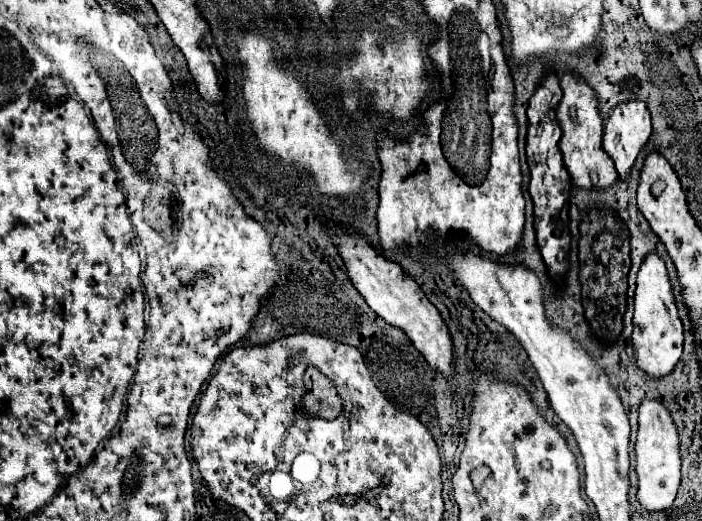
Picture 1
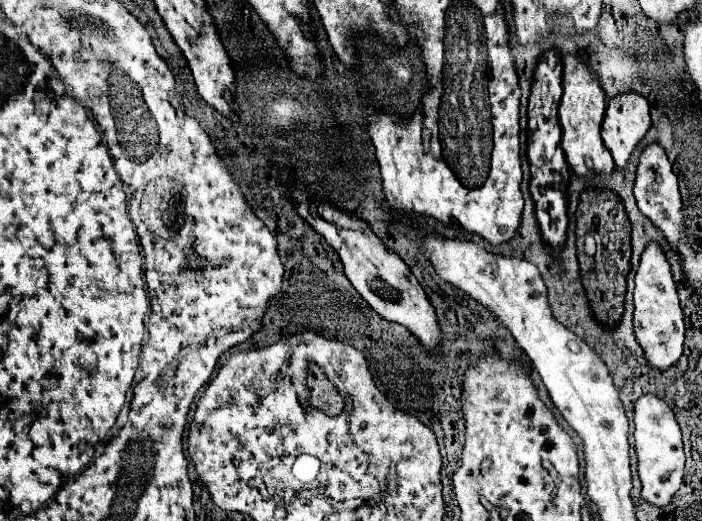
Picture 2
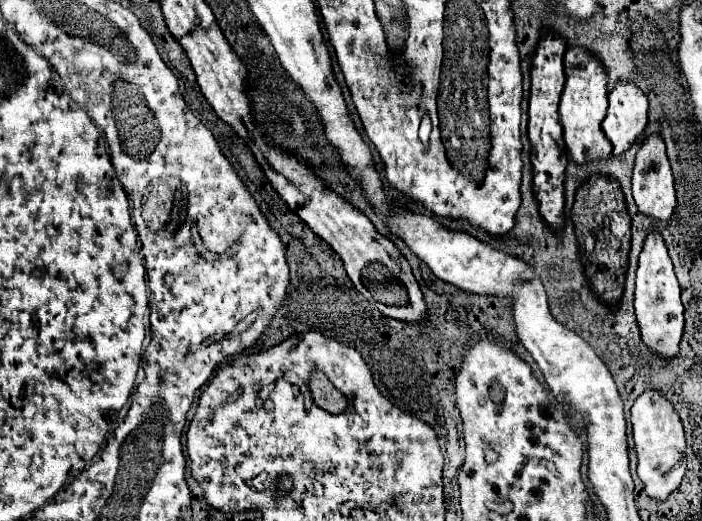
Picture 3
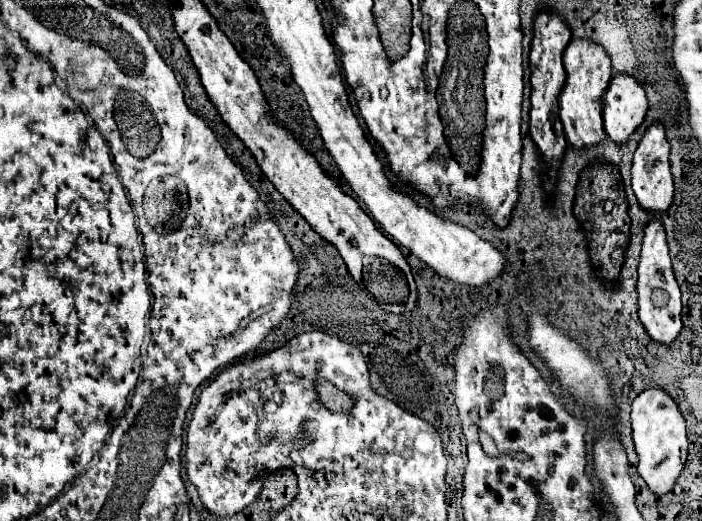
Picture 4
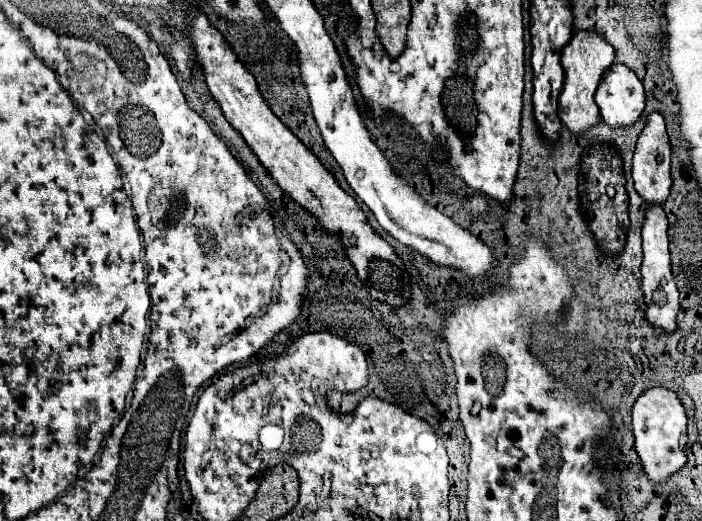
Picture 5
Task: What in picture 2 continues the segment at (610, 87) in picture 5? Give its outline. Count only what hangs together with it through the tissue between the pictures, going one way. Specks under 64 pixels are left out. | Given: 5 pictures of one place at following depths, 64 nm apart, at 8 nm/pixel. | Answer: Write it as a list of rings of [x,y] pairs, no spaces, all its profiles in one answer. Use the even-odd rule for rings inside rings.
[[[626,92],[608,100],[602,122],[602,138],[618,168],[624,168],[636,144],[650,128],[650,104],[636,92]]]

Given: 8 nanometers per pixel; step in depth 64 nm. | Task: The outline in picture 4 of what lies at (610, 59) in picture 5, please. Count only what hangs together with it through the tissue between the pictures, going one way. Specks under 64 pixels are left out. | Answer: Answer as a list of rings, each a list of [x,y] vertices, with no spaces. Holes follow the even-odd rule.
[[[574,38],[564,52],[564,68],[566,68],[566,84],[560,94],[560,120],[564,124],[564,132],[568,142],[574,148],[582,146],[592,146],[598,144],[606,134],[602,126],[602,106],[600,106],[600,96],[608,88],[608,82],[612,78],[612,68],[610,68],[610,56],[606,50],[588,40],[588,38]]]

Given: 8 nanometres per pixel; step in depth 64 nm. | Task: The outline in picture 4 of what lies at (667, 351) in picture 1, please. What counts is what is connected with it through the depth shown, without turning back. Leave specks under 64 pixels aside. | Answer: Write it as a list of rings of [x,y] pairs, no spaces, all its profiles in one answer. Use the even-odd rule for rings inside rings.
[[[652,218],[644,228],[644,242],[642,242],[642,254],[640,254],[640,266],[638,266],[638,316],[646,328],[646,332],[652,336],[652,340],[660,344],[672,344],[676,336],[682,330],[682,304],[680,304],[680,288],[672,272],[672,264],[668,260],[668,244],[666,244],[666,232],[662,226],[662,220]]]

